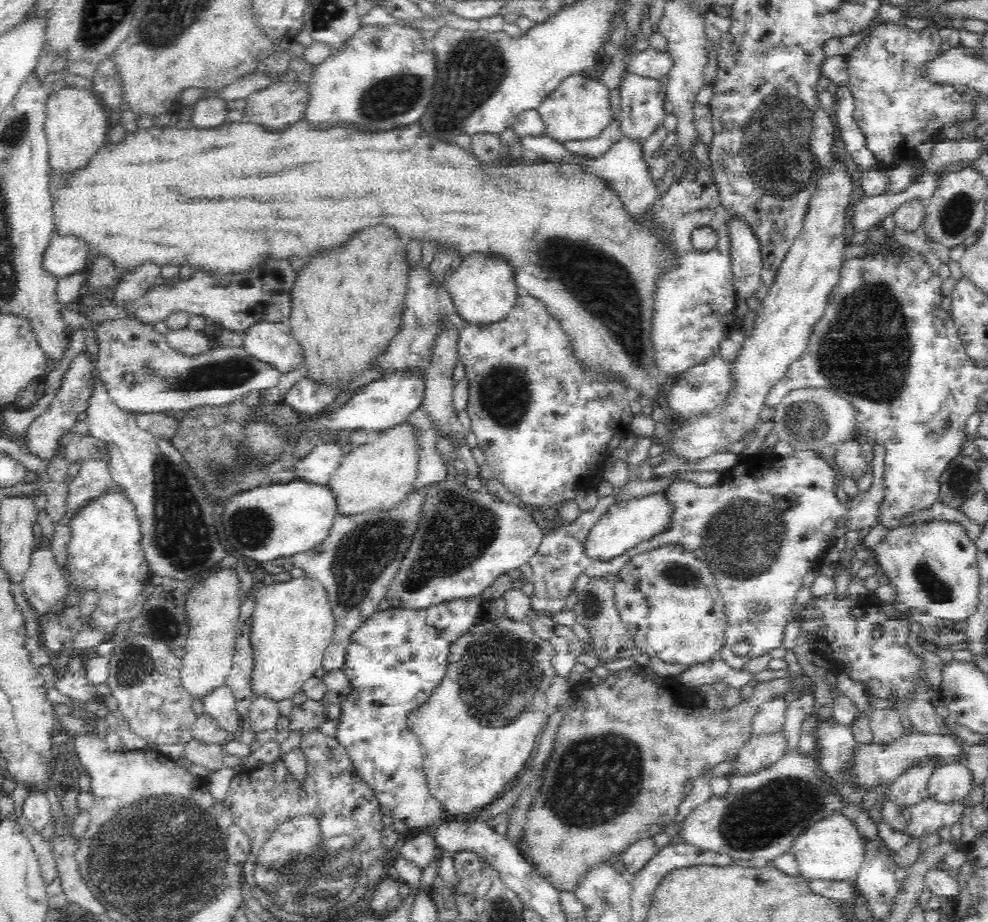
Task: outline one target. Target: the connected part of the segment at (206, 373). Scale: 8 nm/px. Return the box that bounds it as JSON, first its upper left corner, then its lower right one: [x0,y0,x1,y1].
[88,317,280,414]

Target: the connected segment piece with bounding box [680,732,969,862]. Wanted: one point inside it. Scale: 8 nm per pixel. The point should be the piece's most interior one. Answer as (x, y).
(762, 812)

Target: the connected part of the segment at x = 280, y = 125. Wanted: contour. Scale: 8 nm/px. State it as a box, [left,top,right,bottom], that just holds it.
[243,82,306,132]

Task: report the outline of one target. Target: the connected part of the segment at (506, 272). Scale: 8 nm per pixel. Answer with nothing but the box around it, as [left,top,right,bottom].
[447,252,521,324]

